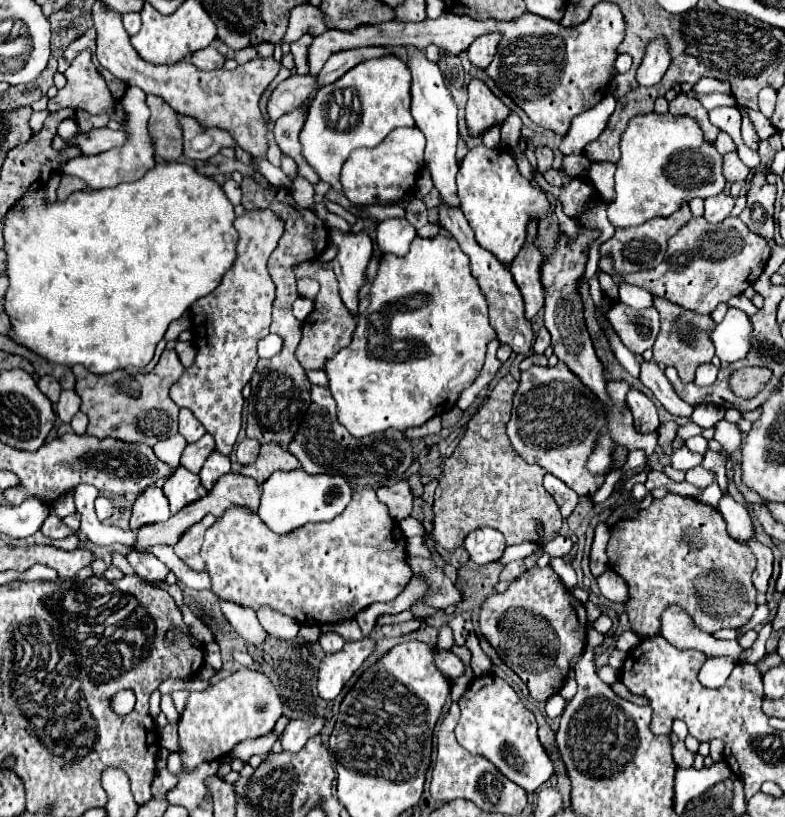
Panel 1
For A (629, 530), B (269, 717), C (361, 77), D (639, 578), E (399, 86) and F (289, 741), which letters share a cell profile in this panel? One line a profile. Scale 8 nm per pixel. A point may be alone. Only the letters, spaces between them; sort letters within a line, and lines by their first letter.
A D
B
C E
F

